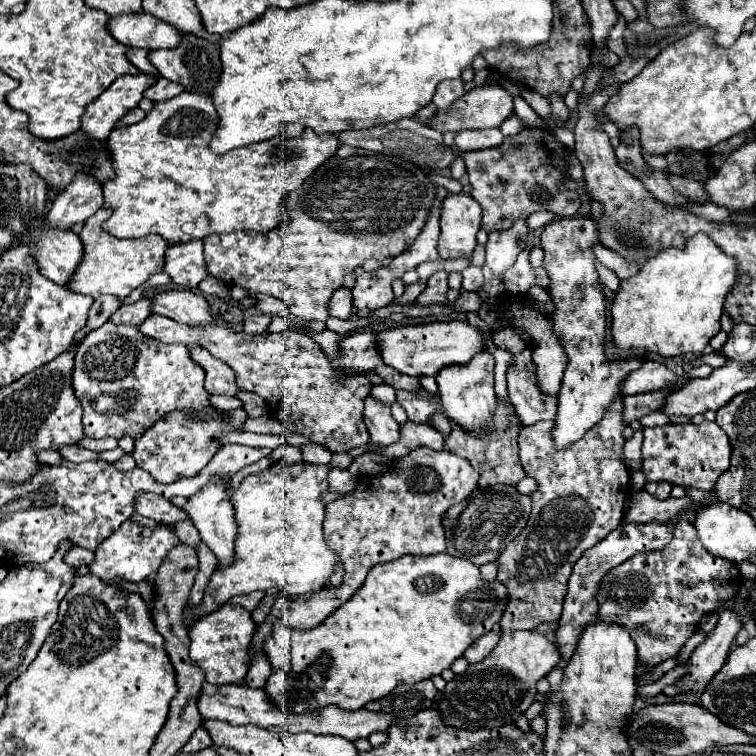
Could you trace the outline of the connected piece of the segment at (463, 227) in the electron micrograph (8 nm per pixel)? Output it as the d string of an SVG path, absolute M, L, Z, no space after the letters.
M448 194L440 214L440 258L470 258L476 248L482 208L468 194Z

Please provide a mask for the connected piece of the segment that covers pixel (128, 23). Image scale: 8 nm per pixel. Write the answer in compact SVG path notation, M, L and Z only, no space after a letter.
M124 14L110 18L110 34L124 46L148 50L172 50L180 44L180 32L152 14Z

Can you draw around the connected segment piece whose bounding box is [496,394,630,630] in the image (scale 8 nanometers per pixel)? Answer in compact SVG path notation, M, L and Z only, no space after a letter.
M622 394L614 398L608 406L604 418L584 434L582 440L570 444L564 450L554 448L552 430L554 422L536 422L532 426L522 426L518 444L520 444L520 462L524 472L538 482L532 498L532 512L524 530L502 550L498 556L498 580L508 588L508 608L500 620L502 630L534 630L542 622L558 622L562 612L562 602L568 592L568 578L572 574L572 566L584 554L584 550L592 548L600 540L604 540L614 528L622 524L624 504L630 496L630 474L622 462L622 430L628 426L624 422Z

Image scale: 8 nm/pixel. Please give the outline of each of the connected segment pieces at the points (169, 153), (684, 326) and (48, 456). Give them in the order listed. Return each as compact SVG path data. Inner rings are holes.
M184 92L180 96L176 96L174 100L168 100L168 116L166 112L162 112L160 108L152 108L144 120L136 122L136 124L128 124L128 126L118 126L110 132L108 136L108 148L112 152L112 160L114 160L114 170L116 170L116 178L106 182L104 184L104 206L106 208L112 208L114 214L104 222L104 230L110 232L112 236L116 238L140 238L140 236L148 236L148 234L160 234L164 236L166 240L170 240L170 244L176 244L176 242L188 242L192 238L204 238L212 232L236 232L236 230L254 230L254 232L270 232L278 226L284 224L286 220L286 214L284 214L284 208L282 208L282 202L286 198L288 192L292 192L294 188L300 188L304 184L306 178L310 178L314 174L314 168L318 168L320 164L324 164L330 156L334 156L334 152L338 150L340 146L340 140L336 134L314 134L310 130L306 130L300 138L284 138L284 136L274 136L270 140L264 140L264 142L258 142L258 144L248 144L248 146L242 146L242 148L234 148L230 152L226 152L224 156L216 154L210 150L210 142L214 138L214 132L218 130L218 124L220 124L220 116L216 112L216 106L214 106L214 100L210 96L200 96L200 94L190 94L190 92Z
M694 234L686 238L684 250L664 248L654 258L650 258L636 276L622 280L616 300L612 304L612 338L620 348L644 348L648 352L658 352L662 356L682 356L702 352L710 338L720 332L720 314L724 310L724 300L730 294L738 278L738 262L726 256L714 240L706 234Z
M45 450L38 453L38 460L44 464L57 465L64 461L63 457L55 450Z

